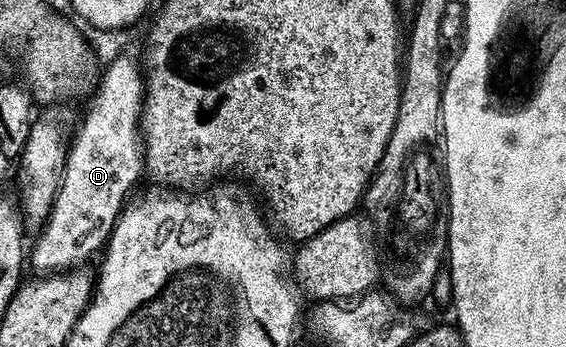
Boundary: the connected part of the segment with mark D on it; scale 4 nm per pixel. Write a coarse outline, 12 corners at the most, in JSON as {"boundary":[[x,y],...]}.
{"boundary":[[118,54],[28,262],[81,267],[144,174],[144,74]]}

